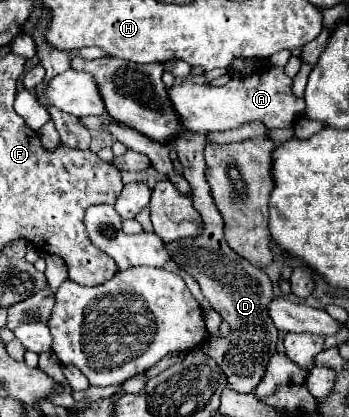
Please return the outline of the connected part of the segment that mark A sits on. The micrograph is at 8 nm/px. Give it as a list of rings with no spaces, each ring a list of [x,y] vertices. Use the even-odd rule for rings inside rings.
[[[263,68],[247,76],[233,76],[225,86],[183,82],[169,88],[169,94],[181,122],[191,132],[231,130],[249,122],[263,122],[267,128],[291,128],[305,112],[305,100],[293,94],[291,82],[283,68]]]

